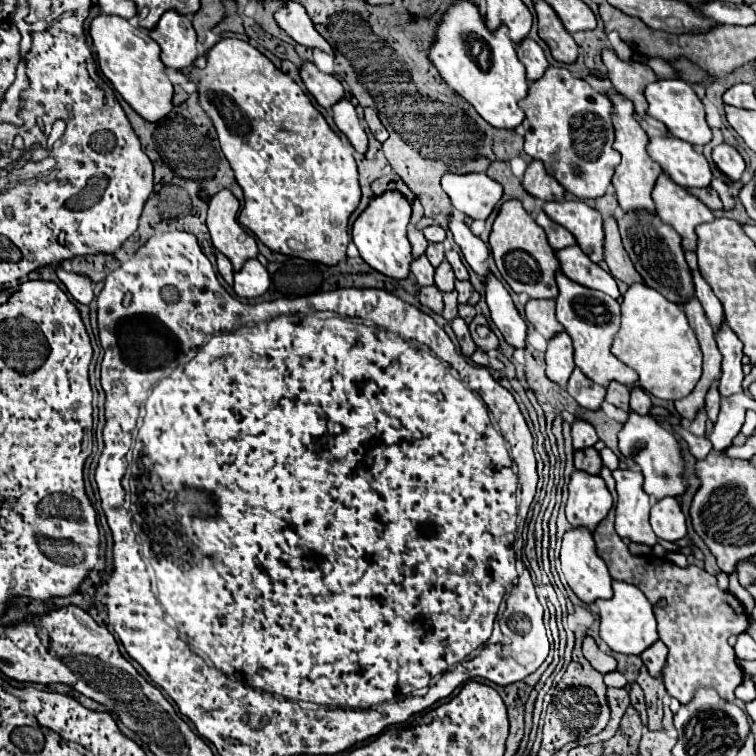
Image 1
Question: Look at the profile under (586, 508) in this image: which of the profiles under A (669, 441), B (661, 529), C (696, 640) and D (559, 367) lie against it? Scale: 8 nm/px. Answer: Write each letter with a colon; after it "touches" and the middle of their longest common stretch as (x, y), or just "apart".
A: apart
B: apart
C: touches (600, 522)
D: apart

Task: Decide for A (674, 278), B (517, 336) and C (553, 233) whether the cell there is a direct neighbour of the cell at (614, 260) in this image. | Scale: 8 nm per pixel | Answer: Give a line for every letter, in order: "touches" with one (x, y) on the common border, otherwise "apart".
A: touches (626, 250)
B: apart
C: apart

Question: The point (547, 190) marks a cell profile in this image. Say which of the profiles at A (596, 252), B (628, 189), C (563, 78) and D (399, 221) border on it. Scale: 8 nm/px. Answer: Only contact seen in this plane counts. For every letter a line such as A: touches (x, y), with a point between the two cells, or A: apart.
A: touches (552, 200)
B: apart
C: touches (548, 173)
D: apart

